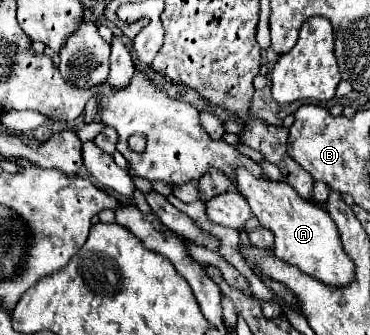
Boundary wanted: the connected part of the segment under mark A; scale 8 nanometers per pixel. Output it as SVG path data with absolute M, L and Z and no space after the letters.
M242 168L234 172L234 182L236 190L250 204L252 214L260 220L260 226L272 230L272 234L276 236L274 254L280 260L298 266L304 274L310 274L316 280L336 288L346 286L354 278L354 264L344 254L334 220L330 218L330 214L326 214L326 210L322 210L322 206L304 200L286 182L276 182L270 178L254 178L252 174L248 174L248 170Z

